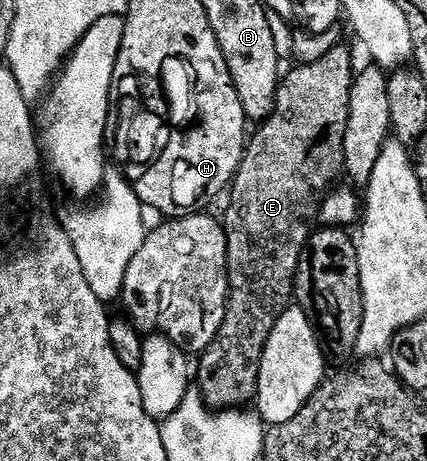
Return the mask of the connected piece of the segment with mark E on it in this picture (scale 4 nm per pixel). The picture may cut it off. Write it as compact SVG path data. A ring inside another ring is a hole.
M342 42L335 46L335 50L330 50L326 56L319 58L319 62L311 62L310 64L297 64L293 66L293 69L288 69L287 75L282 79L281 85L277 88L277 97L275 98L275 106L273 107L273 113L263 121L260 121L257 133L252 133L251 139L248 141L245 156L241 159L241 165L237 171L237 175L233 177L233 183L228 189L227 197L229 196L229 209L226 210L225 216L223 215L223 223L225 226L225 233L227 234L227 266L229 267L229 300L225 303L225 317L223 318L223 326L219 326L219 334L211 342L211 346L205 349L204 352L200 353L199 360L201 360L201 365L196 365L195 368L195 384L199 389L201 397L205 399L206 404L209 405L210 409L213 410L237 410L242 406L248 405L245 404L254 399L257 395L257 383L259 382L259 370L261 369L261 363L263 362L263 350L267 346L267 340L271 338L271 330L275 330L275 322L279 322L281 315L290 308L294 303L294 284L296 282L296 270L300 264L300 256L304 252L304 248L309 242L309 237L313 235L315 231L315 225L318 223L320 214L321 214L321 204L324 202L326 196L329 195L331 189L338 183L337 179L342 179L344 170L345 170L345 155L343 154L343 138L347 138L347 118L349 117L349 107L351 106L351 86L353 85L353 78L355 75L355 67L353 68L353 56L349 53L348 43Z

